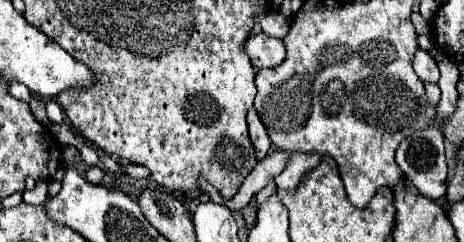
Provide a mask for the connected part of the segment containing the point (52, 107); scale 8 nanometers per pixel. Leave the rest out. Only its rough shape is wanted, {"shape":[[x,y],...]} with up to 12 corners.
{"shape":[[55,100],[47,102],[47,116],[53,124],[63,122],[63,110]]}

